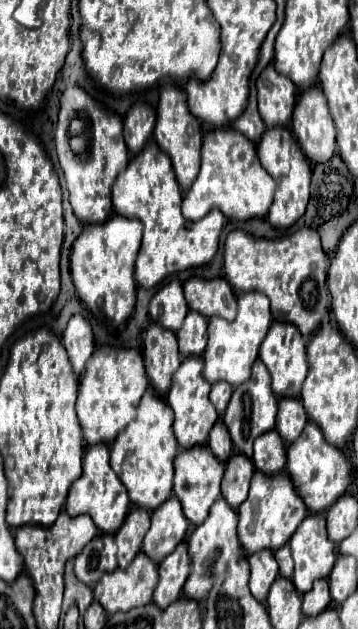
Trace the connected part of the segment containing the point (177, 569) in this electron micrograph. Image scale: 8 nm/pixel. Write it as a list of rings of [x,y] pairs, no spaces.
[[[181,542],[161,564],[159,564],[159,584],[153,592],[153,602],[159,610],[165,610],[181,596],[181,588],[189,574],[189,554],[187,542]]]

